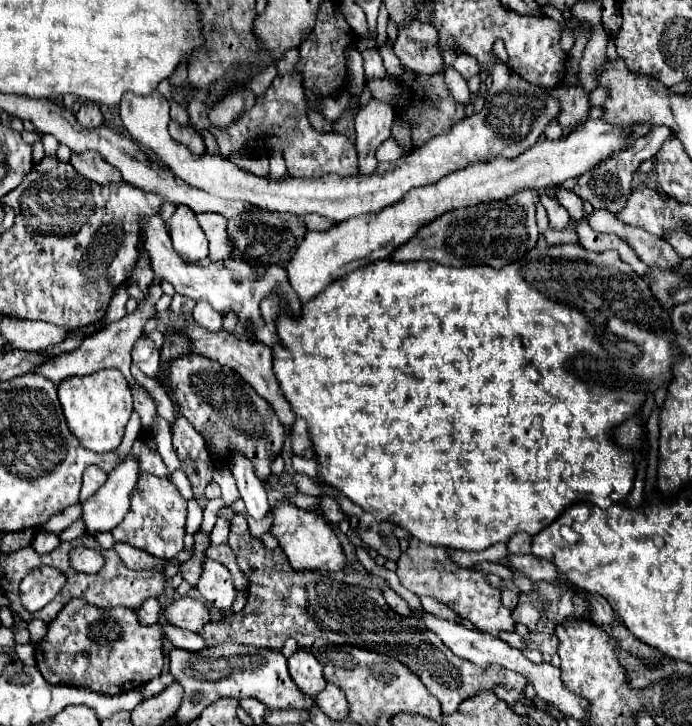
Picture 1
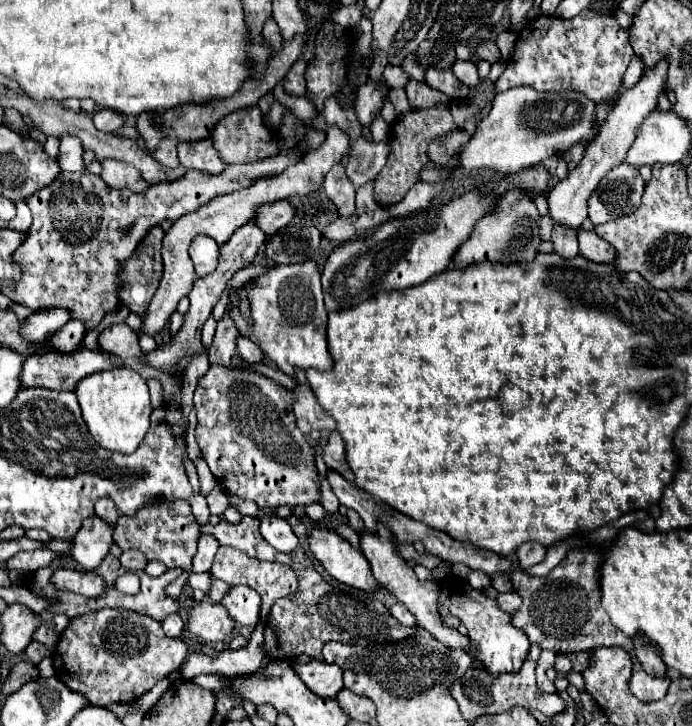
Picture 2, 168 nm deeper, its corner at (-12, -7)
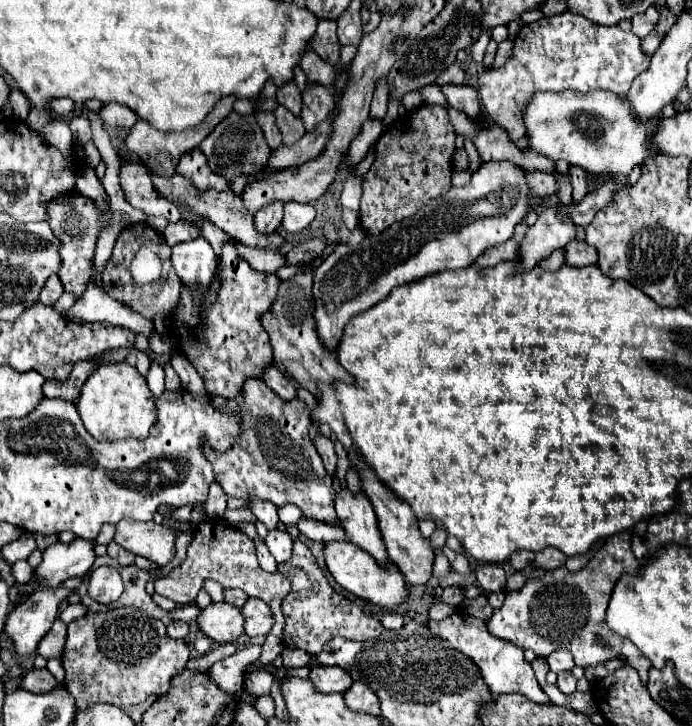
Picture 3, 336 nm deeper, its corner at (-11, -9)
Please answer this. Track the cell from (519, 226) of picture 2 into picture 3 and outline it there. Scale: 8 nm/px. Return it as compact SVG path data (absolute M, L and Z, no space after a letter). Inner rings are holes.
M527 171L525 179L529 185L529 195L533 195L533 197L547 197L557 191L557 179L551 173Z

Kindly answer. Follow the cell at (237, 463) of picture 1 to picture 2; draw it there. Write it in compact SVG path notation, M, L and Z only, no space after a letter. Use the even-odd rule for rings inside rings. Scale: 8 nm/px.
M262 515L260 531L262 531L262 537L280 553L292 553L298 547L298 537L294 535L286 519L280 519L274 515Z

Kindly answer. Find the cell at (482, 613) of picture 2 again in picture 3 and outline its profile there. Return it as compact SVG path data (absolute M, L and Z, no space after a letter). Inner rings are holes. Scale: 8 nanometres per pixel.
M455 611L451 617L447 617L443 621L429 621L427 627L433 635L439 635L441 639L449 641L457 651L461 651L463 655L467 655L469 659L475 661L475 665L479 667L479 671L493 695L519 691L519 693L527 695L529 699L533 699L535 703L549 703L547 695L541 691L541 687L535 679L531 663L525 661L525 655L523 655L525 651L521 647L517 647L515 643L507 643L505 639L499 639L493 633L489 633L487 623L483 619L471 617L463 611Z

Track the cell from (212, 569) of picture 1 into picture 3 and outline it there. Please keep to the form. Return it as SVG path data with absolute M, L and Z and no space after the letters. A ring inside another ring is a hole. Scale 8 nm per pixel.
M249 597L245 601L245 605L241 607L241 613L245 619L245 633L249 637L261 637L271 631L273 615L271 615L267 603L263 603L261 599Z

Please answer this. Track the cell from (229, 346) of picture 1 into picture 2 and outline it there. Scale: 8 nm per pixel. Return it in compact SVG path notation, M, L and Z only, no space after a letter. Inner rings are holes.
M296 371L296 383L298 387L294 389L294 415L298 419L298 429L306 435L314 431L334 431L336 421L316 401L316 395L312 393L312 387L308 385L304 371Z

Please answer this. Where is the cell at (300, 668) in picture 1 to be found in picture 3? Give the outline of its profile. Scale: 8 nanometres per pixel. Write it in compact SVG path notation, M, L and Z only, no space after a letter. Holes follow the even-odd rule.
M311 665L309 679L319 693L345 693L351 687L351 677L341 667Z

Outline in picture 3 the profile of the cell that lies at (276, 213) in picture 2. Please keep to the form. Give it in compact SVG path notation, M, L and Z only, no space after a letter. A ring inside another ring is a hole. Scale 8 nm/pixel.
M285 203L283 207L283 229L289 233L303 231L315 217L315 209L303 203Z

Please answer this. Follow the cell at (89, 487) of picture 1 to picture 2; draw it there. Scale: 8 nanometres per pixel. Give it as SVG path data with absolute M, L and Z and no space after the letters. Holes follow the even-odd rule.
M102 497L102 499L98 499L98 501L96 501L96 515L100 515L106 523L116 525L118 511L116 511L114 503L112 503L108 497Z

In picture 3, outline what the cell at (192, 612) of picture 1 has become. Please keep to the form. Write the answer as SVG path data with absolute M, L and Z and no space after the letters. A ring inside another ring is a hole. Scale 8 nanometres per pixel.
M211 603L197 617L199 629L217 643L231 643L243 635L241 609L227 603Z

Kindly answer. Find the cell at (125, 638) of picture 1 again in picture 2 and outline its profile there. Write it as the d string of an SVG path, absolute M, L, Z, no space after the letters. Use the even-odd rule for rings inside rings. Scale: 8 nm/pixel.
M100 609L96 613L80 615L70 621L70 625L60 635L60 641L52 653L56 675L76 693L84 695L90 705L108 707L114 703L132 703L150 691L160 679L174 671L180 671L188 655L188 645L182 639L170 639L164 635L162 625L152 617L126 611L126 609Z

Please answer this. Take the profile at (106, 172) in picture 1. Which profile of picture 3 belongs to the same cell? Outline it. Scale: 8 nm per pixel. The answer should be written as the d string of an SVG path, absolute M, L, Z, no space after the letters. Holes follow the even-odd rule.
M125 163L121 165L121 189L125 193L125 199L129 205L133 205L135 209L141 209L147 215L163 215L169 221L181 219L179 209L165 197L161 197L155 187L153 181L149 179L147 169L141 163Z

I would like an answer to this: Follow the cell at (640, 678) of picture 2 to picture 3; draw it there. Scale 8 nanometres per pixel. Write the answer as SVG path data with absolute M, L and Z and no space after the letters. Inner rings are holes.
M629 531L611 535L611 539L581 571L573 573L567 567L559 567L547 571L543 579L527 581L519 591L507 591L503 607L493 613L493 617L487 621L487 627L499 639L517 643L523 649L533 649L537 657L547 657L553 651L565 649L573 655L575 665L579 667L599 665L607 659L623 655L639 671L641 683L647 685L647 671L651 667L651 661L645 659L645 655L631 641L615 635L605 623L605 609L611 591L615 587L615 581L625 571L639 571L639 563L631 551Z

